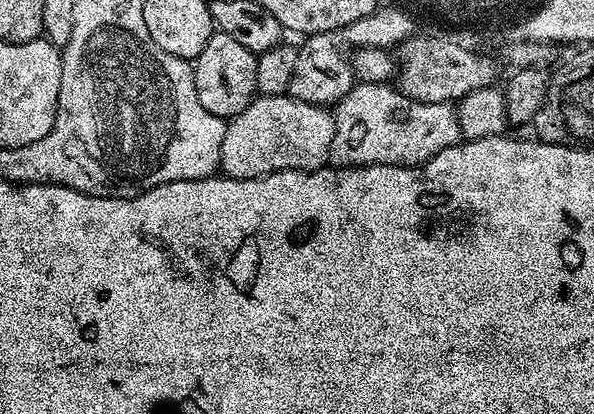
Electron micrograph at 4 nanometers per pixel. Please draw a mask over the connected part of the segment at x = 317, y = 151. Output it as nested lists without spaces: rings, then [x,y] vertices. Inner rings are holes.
[[[258,95],[238,117],[232,118],[226,124],[219,169],[224,176],[235,179],[255,179],[265,177],[268,173],[278,173],[288,169],[299,171],[323,169],[330,160],[334,139],[335,119],[326,106],[303,103],[288,95],[279,97]]]

